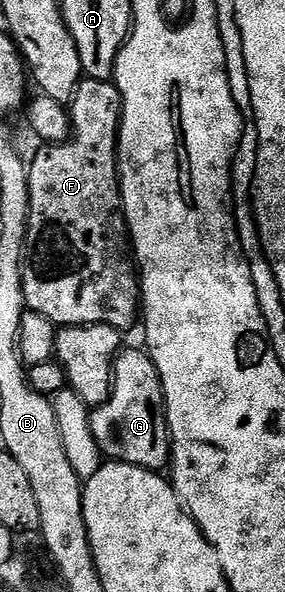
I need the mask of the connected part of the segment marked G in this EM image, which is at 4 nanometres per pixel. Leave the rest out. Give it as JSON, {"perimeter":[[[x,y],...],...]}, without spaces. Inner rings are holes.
{"perimeter":[[[142,347],[126,348],[114,357],[109,398],[91,412],[93,438],[100,453],[112,461],[163,470],[171,459],[171,433],[167,431],[161,378],[148,352]]]}

